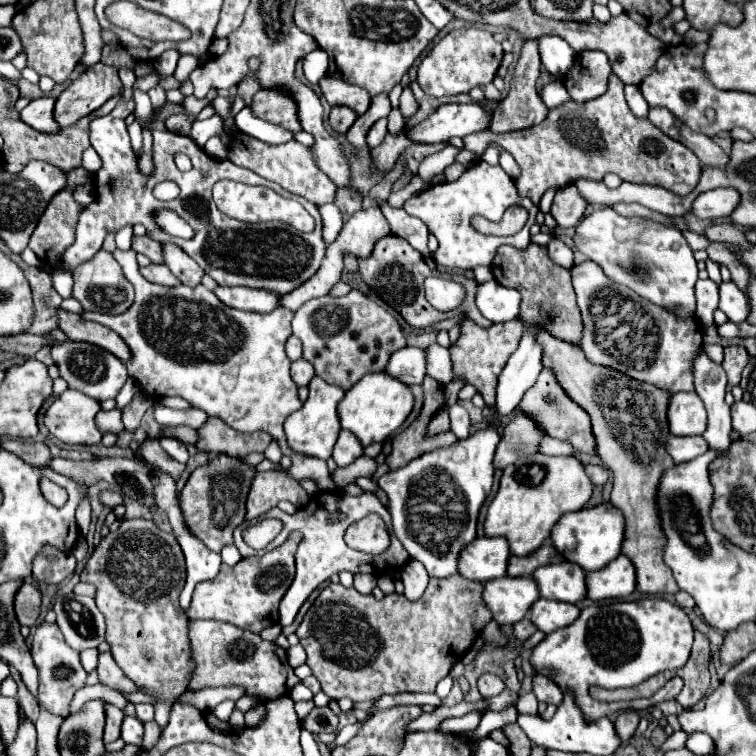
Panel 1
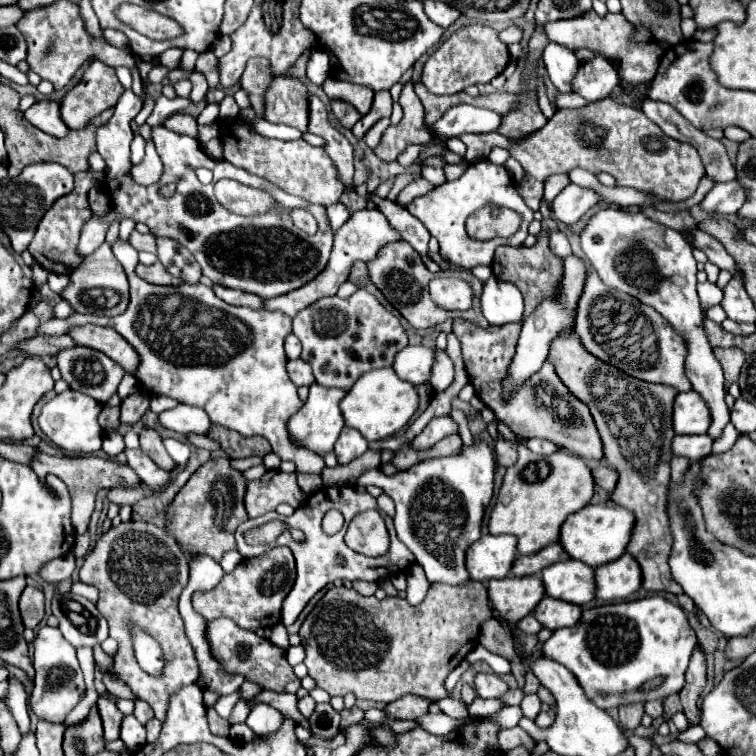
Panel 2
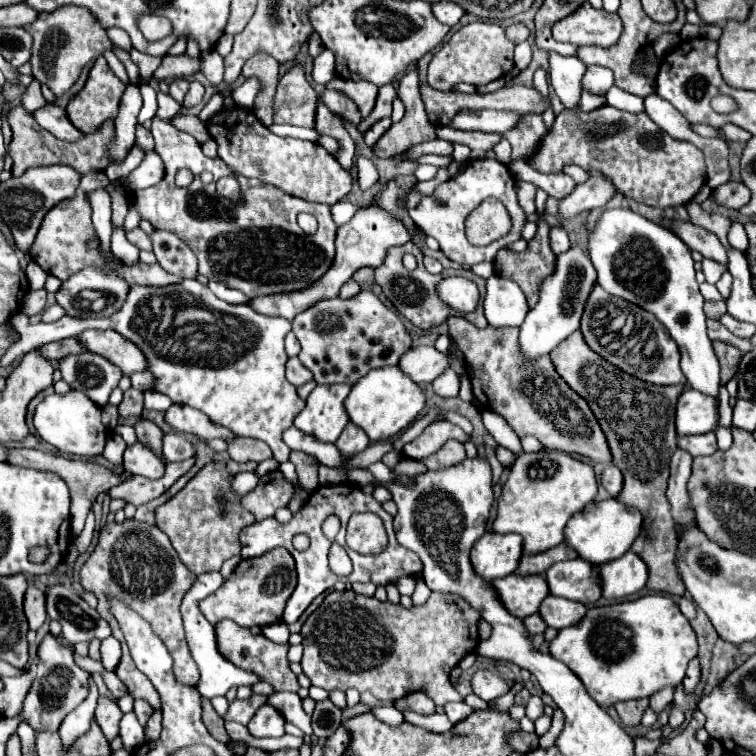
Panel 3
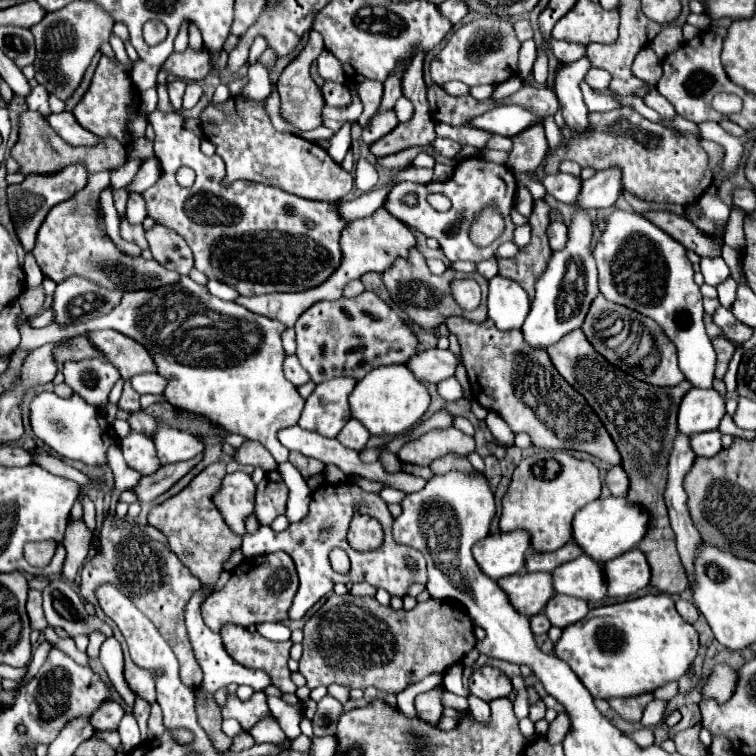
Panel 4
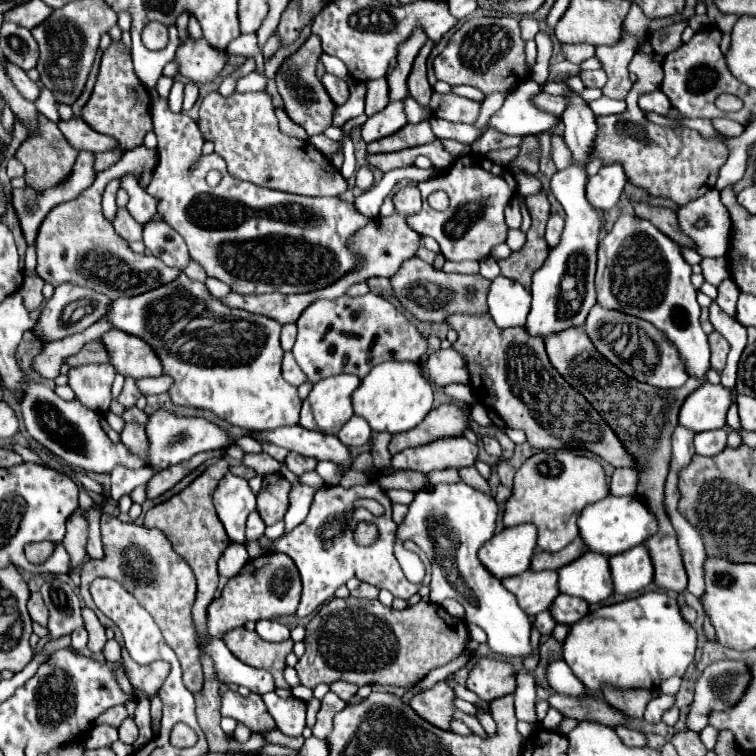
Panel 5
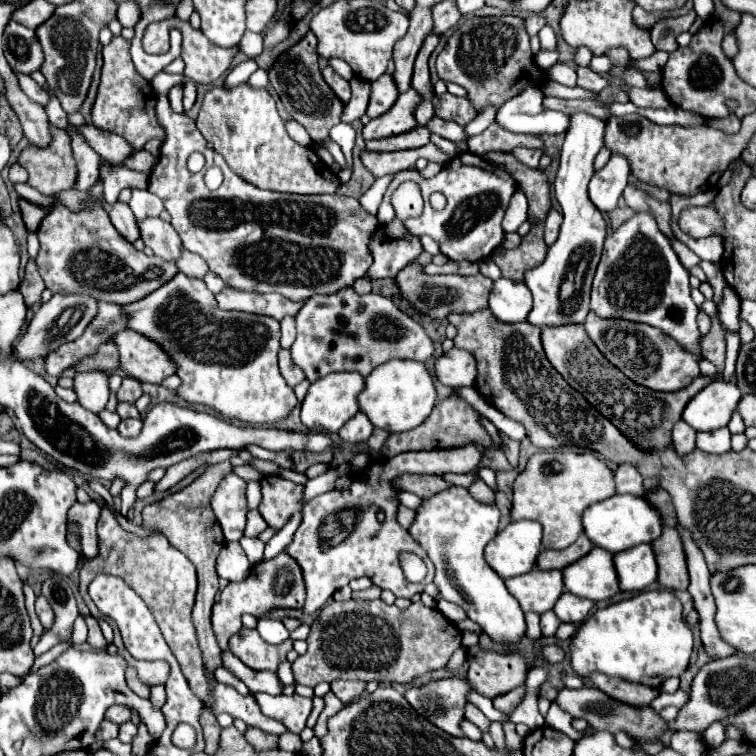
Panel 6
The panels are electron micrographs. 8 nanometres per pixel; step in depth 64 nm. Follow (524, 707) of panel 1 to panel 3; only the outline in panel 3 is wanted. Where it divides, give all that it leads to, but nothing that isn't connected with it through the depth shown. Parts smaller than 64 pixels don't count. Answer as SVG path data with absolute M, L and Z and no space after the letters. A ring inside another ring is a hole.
M532 696L530 702L526 704L526 716L528 716L530 720L536 720L536 718L540 718L542 714L544 714L544 704L542 704L540 696Z

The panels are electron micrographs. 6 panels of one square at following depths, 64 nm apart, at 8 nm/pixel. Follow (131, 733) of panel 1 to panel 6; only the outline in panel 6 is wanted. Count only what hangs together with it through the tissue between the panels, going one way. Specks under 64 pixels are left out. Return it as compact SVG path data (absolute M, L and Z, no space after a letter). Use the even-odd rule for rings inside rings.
M124 722L122 726L120 726L120 734L118 734L118 738L122 740L122 742L126 742L126 744L130 744L132 742L132 738L136 736L136 724L134 722Z

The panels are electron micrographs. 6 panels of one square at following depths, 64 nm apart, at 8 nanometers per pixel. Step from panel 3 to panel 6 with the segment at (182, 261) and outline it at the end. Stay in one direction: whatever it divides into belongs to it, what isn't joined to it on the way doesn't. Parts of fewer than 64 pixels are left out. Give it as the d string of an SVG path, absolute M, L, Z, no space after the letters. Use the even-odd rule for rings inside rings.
M144 218L144 220L138 220L136 224L140 228L140 238L144 240L146 246L154 250L156 256L172 262L180 258L182 244L172 224L164 222L162 218Z

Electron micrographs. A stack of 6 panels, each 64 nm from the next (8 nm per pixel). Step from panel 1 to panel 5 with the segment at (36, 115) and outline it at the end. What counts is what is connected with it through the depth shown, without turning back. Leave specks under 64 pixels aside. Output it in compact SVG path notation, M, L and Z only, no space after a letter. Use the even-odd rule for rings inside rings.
M82 118L62 120L62 122L58 122L58 128L64 132L66 140L74 148L86 148L90 152L110 152L110 150L122 150L124 152L124 148L118 144L116 138L92 130Z

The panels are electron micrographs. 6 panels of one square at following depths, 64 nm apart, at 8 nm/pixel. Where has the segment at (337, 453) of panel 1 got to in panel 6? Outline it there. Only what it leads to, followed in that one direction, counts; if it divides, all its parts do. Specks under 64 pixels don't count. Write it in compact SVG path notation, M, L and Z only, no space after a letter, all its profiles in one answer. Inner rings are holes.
M358 412L352 420L348 420L348 424L344 424L344 428L340 428L340 436L342 440L350 442L350 444L358 444L358 442L366 442L372 434L374 426L368 420L368 416L364 412Z

